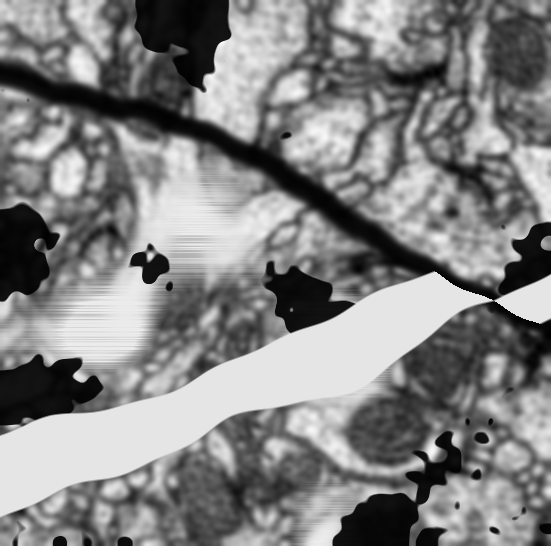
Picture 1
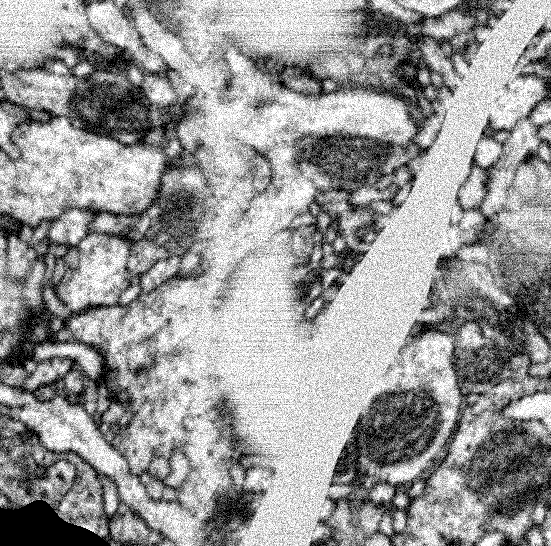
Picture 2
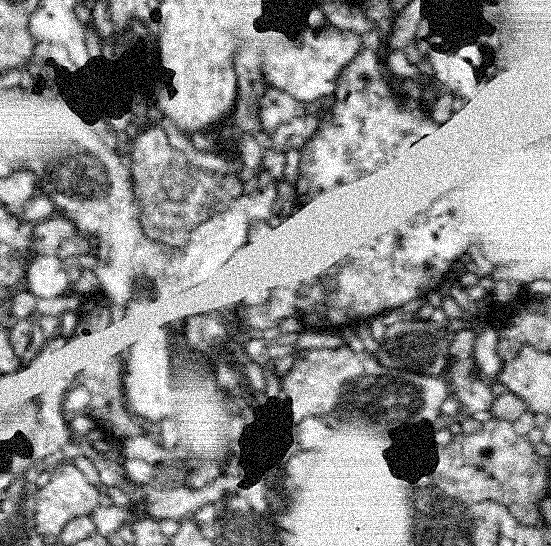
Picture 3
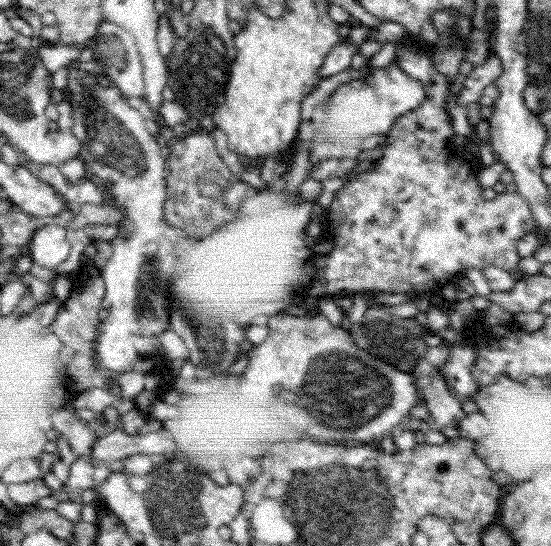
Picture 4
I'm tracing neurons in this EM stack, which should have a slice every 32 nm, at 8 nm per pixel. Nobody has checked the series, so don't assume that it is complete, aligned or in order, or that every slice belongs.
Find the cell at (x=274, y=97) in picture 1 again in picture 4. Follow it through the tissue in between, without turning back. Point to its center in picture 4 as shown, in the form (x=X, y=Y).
(x=339, y=59)

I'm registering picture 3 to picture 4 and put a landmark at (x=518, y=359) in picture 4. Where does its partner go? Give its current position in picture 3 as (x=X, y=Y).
(x=538, y=330)

